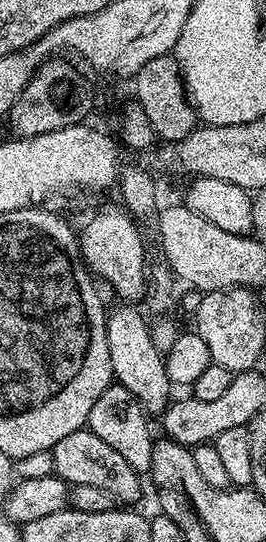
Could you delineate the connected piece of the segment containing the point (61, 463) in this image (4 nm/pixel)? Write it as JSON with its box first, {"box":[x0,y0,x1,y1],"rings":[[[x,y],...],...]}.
{"box":[52,429,142,505],"rings":[[[88,429],[63,437],[63,441],[54,445],[52,453],[53,469],[57,478],[70,485],[96,485],[98,489],[107,489],[107,493],[111,493],[114,500],[121,505],[136,504],[133,502],[141,495],[142,476],[130,463],[130,456],[120,446],[100,440]]]}

